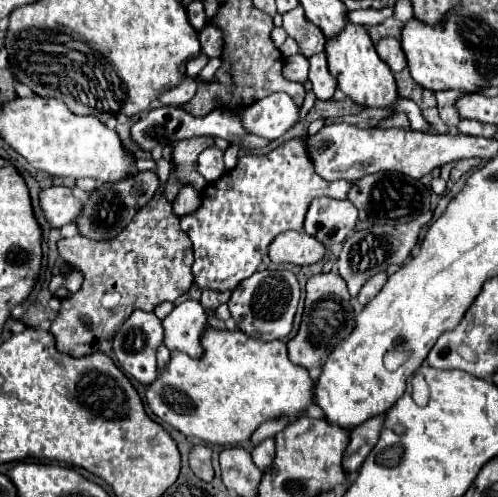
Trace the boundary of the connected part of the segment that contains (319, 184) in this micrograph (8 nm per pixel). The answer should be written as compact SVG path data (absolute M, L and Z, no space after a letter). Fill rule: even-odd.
M307 135L293 137L263 155L245 153L243 157L239 157L235 169L225 171L217 181L209 183L201 191L199 209L181 217L181 229L191 237L191 243L195 249L193 283L199 289L211 289L217 293L233 291L243 279L251 277L259 269L259 265L263 263L263 257L267 255L271 241L279 233L303 231L305 213L309 209L309 203L315 197L325 195L325 197L333 197L333 199L347 199L347 193L351 191L353 181L347 181L347 179L325 181L321 175L317 175L313 159L307 155L307 139L305 137Z

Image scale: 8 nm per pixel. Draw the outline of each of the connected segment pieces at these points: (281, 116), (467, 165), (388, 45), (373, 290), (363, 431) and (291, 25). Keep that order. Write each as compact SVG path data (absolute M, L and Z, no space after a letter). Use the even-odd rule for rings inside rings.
M273 93L251 103L243 117L245 129L265 139L277 139L299 121L299 105L287 93Z
M465 159L465 161L457 161L457 163L453 165L453 169L451 169L451 181L457 183L457 181L461 179L463 173L467 173L467 171L471 171L471 169L475 169L475 167L479 167L479 163L481 163L481 159Z
M383 37L377 45L377 53L379 57L391 67L393 73L399 73L405 65L407 65L407 59L405 59L405 53L401 49L401 43L393 37Z
M377 273L377 275L373 275L367 283L365 283L365 287L361 289L361 293L359 293L359 303L361 305L367 305L379 291L381 291L381 287L387 283L387 273Z
M385 413L375 415L373 419L361 423L359 427L355 427L351 431L351 441L349 441L347 449L345 449L345 467L351 473L359 471L365 457L371 453L373 445L379 441L383 423L385 423Z
M301 5L283 15L283 29L287 31L289 37L293 37L297 41L299 51L305 57L311 57L311 55L317 55L317 53L325 51L325 41L327 39L323 37L321 29L317 29L317 25L313 25L305 17Z

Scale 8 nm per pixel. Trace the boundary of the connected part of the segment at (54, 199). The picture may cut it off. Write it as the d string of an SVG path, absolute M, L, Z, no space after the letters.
M69 187L43 189L39 199L51 227L63 227L81 215L81 201L71 193Z

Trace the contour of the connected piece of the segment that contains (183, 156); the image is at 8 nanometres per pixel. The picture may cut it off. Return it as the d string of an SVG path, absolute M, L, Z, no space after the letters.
M193 137L193 139L181 139L173 145L173 161L177 167L177 177L185 183L191 183L197 191L201 191L207 181L195 171L197 155L205 151L207 147L215 145L213 137Z

